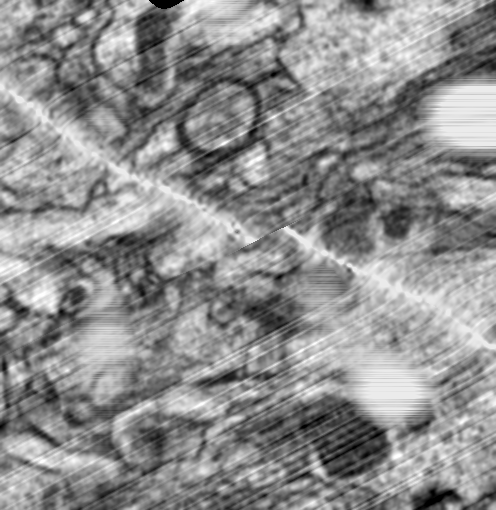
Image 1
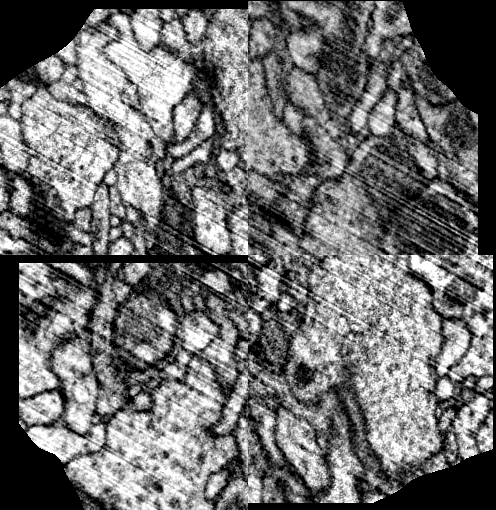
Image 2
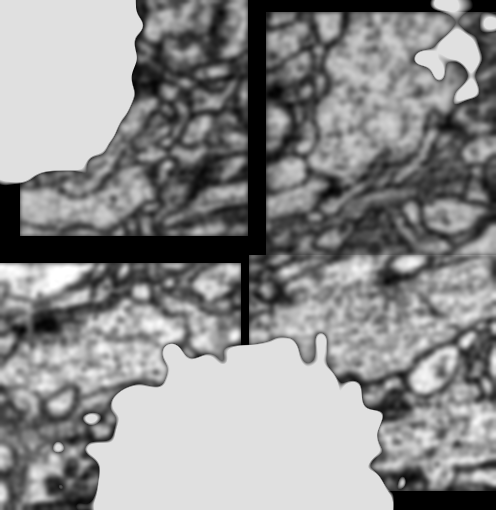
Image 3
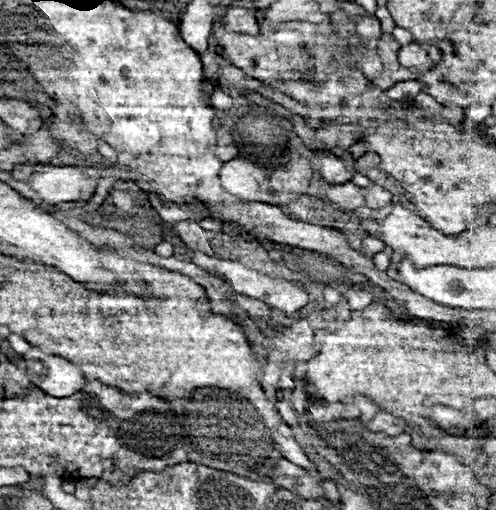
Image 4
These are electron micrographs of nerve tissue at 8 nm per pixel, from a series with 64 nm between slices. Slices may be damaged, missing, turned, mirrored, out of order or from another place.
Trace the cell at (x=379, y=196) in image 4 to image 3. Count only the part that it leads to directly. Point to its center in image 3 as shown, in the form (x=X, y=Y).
(x=155, y=155)

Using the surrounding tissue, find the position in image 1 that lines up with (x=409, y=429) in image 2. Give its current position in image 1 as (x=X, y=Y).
(x=495, y=294)

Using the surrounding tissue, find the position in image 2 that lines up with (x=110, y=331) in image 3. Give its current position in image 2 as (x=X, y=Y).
(x=241, y=115)

